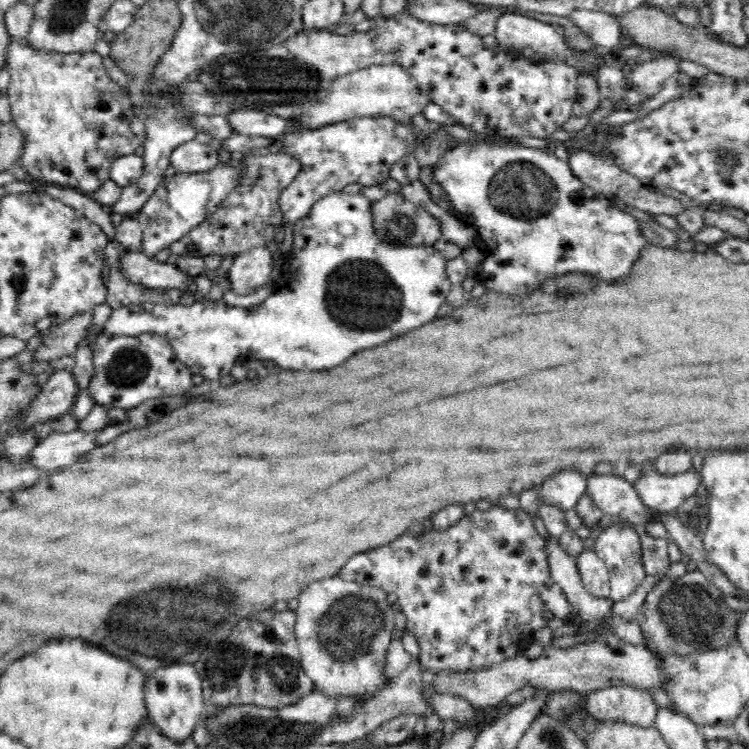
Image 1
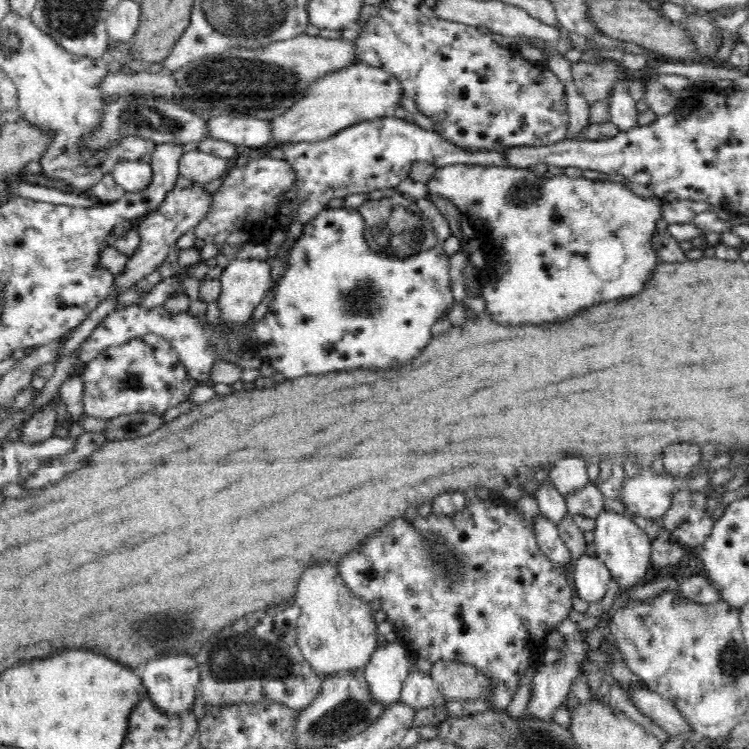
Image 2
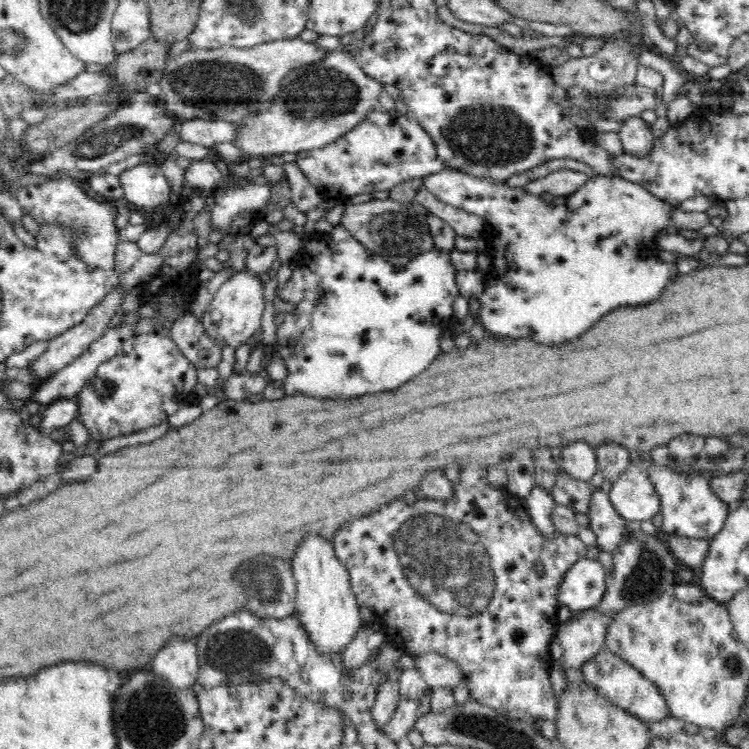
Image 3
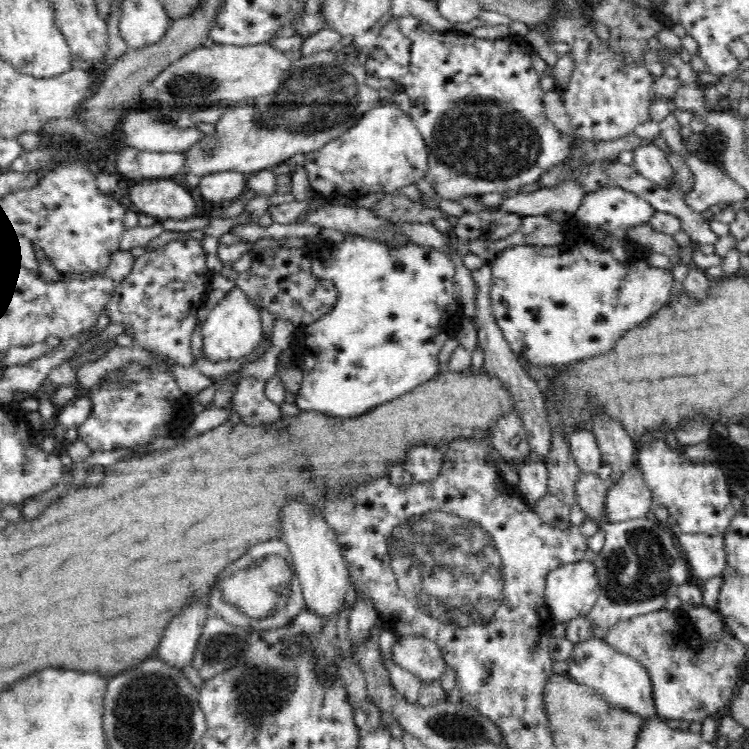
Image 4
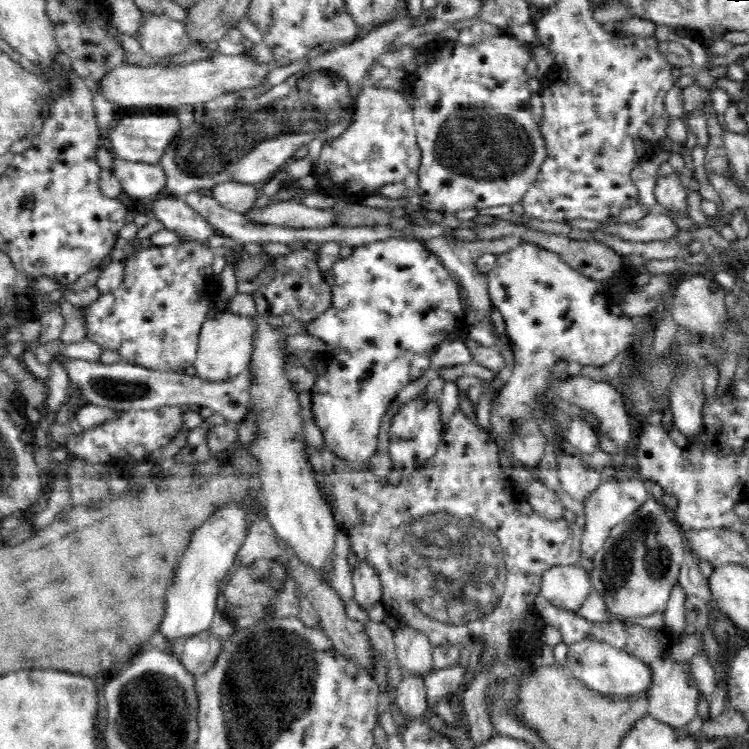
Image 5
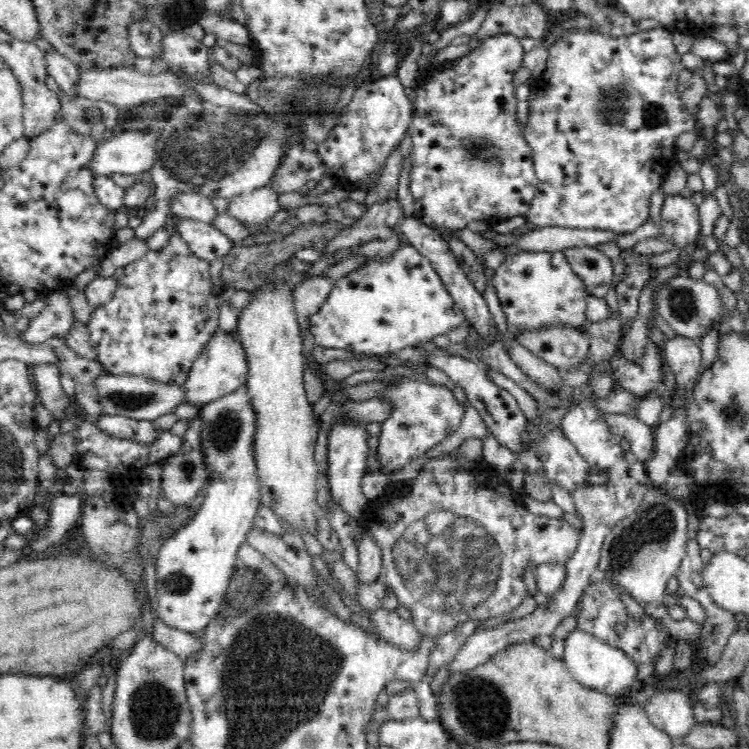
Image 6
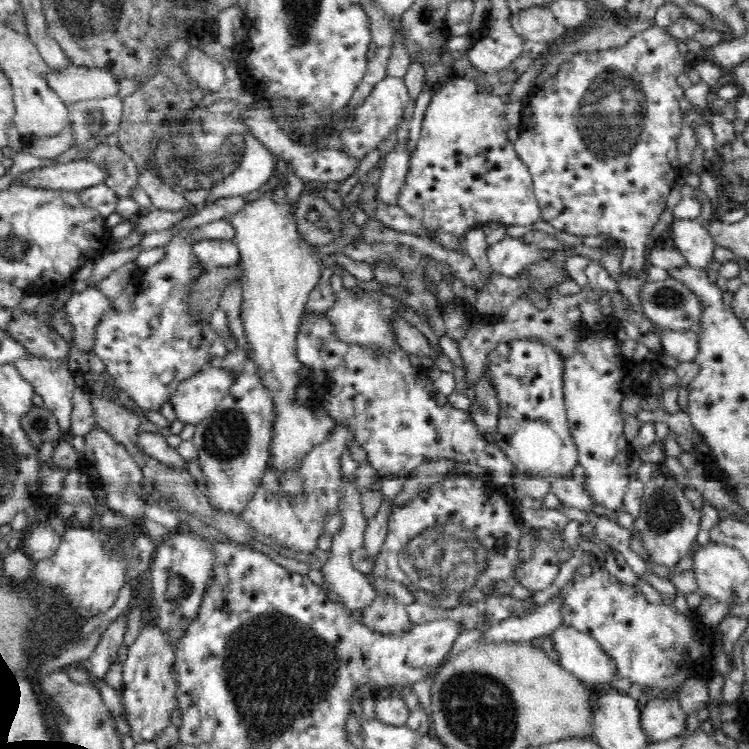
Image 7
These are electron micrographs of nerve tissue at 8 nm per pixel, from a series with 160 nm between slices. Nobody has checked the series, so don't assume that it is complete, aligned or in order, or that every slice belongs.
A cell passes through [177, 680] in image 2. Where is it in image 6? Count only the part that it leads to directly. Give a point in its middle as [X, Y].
[194, 567]

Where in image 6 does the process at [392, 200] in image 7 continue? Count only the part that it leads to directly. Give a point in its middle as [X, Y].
[376, 224]

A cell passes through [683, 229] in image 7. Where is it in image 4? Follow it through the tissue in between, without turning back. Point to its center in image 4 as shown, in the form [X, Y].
[651, 161]

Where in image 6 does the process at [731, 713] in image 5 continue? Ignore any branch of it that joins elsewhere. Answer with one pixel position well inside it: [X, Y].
[705, 736]

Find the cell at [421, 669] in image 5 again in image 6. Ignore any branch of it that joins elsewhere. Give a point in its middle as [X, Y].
[404, 634]

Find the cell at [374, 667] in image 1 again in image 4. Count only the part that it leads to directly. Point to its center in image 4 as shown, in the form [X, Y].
[315, 550]

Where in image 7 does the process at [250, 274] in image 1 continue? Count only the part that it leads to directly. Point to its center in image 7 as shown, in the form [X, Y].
[196, 399]

